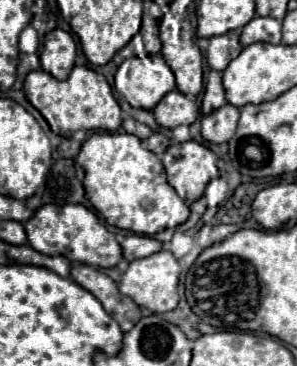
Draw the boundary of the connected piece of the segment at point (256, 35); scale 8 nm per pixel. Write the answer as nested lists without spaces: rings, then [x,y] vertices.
[[[253,17],[241,33],[241,45],[281,43],[281,23],[273,17]]]

